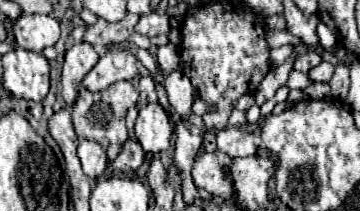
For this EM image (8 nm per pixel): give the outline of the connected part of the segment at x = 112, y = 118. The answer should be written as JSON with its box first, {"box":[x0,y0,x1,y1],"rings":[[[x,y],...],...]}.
{"box":[73,81,137,161],"rings":[[[119,81],[119,83],[111,85],[109,89],[97,91],[97,93],[91,93],[87,89],[81,89],[79,99],[73,105],[73,125],[75,125],[77,135],[101,143],[101,147],[107,151],[109,161],[113,161],[117,157],[117,153],[121,151],[123,143],[127,141],[125,113],[135,103],[137,103],[137,93],[135,93],[133,85],[129,81]]]}

